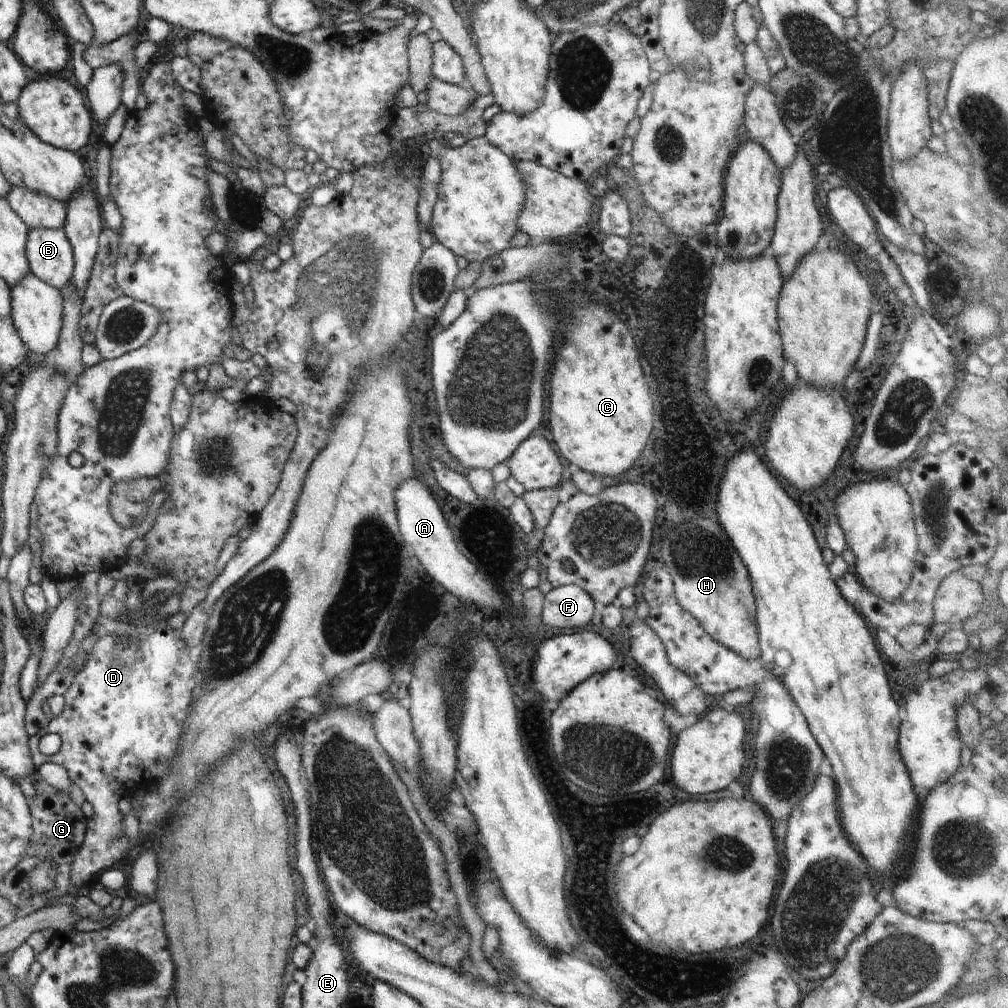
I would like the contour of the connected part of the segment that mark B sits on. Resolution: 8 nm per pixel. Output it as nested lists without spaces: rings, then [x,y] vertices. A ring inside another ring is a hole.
[[[63,228],[27,232],[26,258],[32,274],[59,291],[73,278],[73,248]]]

